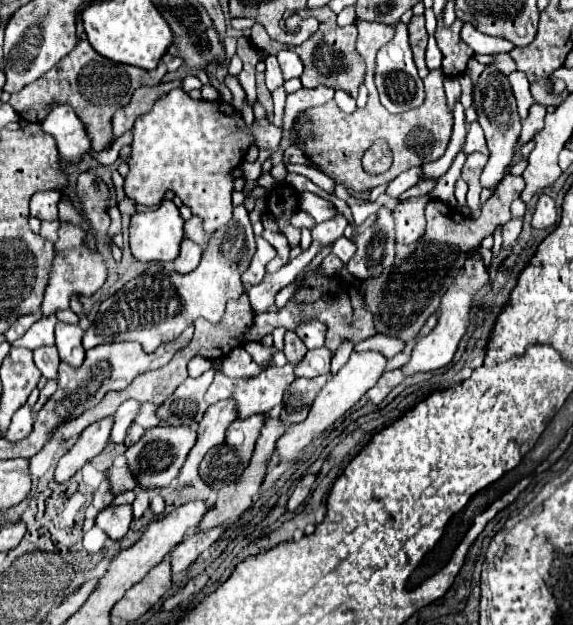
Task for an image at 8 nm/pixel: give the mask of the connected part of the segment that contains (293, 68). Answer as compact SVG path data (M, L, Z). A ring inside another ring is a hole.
M290 49L280 51L278 53L278 61L280 61L280 69L282 69L284 79L292 79L292 77L300 77L302 75L302 61L294 51L290 51Z

